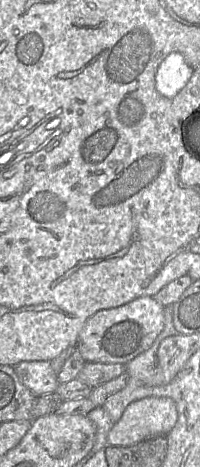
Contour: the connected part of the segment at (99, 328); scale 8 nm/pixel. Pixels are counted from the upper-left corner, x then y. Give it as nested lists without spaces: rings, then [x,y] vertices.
[[[144,296],[127,304],[99,310],[79,333],[77,346],[86,362],[127,364],[151,347],[164,328],[164,307],[153,297]]]

